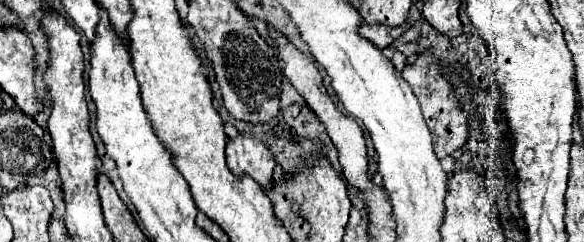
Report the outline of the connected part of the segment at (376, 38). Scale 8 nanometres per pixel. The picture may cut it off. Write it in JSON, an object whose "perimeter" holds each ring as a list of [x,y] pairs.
{"perimeter":[[[404,22],[404,26],[400,26],[400,28],[388,28],[386,24],[364,24],[364,26],[360,26],[360,34],[364,38],[368,38],[372,44],[376,44],[378,48],[386,48],[398,36],[402,36],[408,28],[410,28],[410,22]]]}

